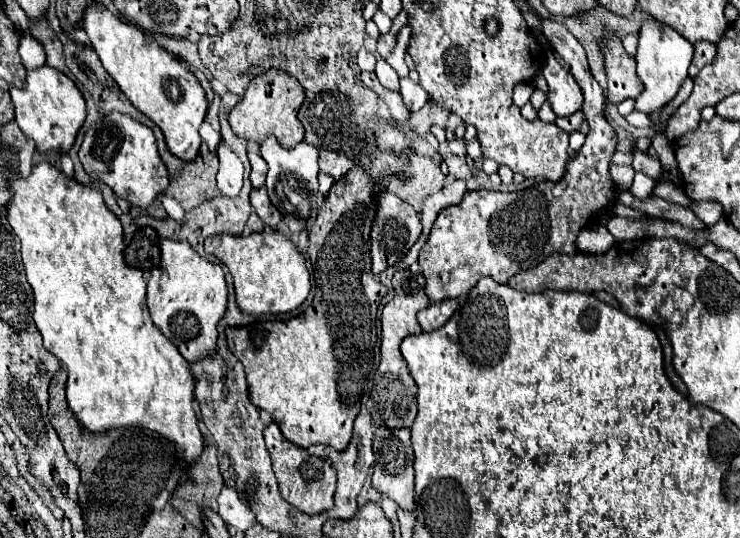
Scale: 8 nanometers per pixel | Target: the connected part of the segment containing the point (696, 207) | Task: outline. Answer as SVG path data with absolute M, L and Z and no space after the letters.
M701 201L701 203L693 203L691 211L695 213L695 217L700 219L706 226L715 225L719 219L724 217L723 208L717 205L715 201Z

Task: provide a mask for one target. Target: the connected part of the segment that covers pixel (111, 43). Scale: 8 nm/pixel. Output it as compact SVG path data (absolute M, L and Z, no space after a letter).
M91 3L89 9L85 9L81 27L89 35L103 67L111 73L127 99L163 131L167 149L183 161L193 161L201 147L199 125L207 115L205 91L197 77L153 37L135 25L123 23L101 3Z

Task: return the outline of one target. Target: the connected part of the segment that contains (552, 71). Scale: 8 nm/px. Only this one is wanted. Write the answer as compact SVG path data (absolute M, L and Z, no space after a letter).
M547 51L545 55L545 65L541 73L547 79L547 85L549 85L547 99L557 117L567 117L581 109L583 97L581 97L581 89L577 87L577 81L573 81L573 75L565 71L557 63L557 59L553 59L551 51Z

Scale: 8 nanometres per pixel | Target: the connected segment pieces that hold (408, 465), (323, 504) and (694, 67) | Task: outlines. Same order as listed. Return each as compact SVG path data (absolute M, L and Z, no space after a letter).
M377 427L375 437L373 437L373 451L377 457L373 465L373 487L383 491L383 495L391 497L405 511L413 511L415 471L413 471L413 449L411 449L411 439L409 439L409 429Z
M271 423L263 435L265 435L267 449L271 453L273 471L277 475L279 491L281 491L283 499L307 515L317 515L317 513L331 509L337 477L335 477L335 469L331 465L331 459L325 453L325 447L321 447L321 445L311 445L309 449L297 447L283 437L277 423Z
M705 41L695 43L695 55L693 55L693 61L691 61L691 67L689 67L689 77L691 77L691 79L695 79L695 75L697 75L709 61L713 61L713 53L715 53L715 45L713 45L713 43L705 43Z

